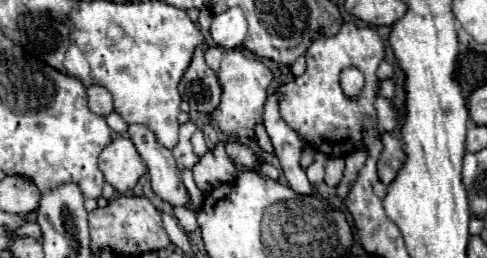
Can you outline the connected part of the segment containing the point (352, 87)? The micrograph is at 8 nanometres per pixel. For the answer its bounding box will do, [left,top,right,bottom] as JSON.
[340,73,364,95]

